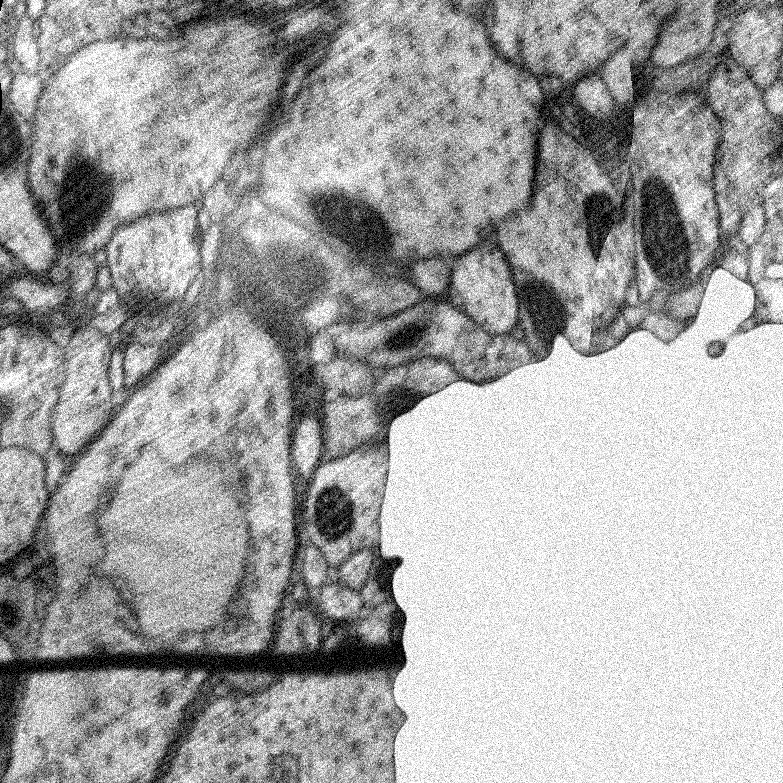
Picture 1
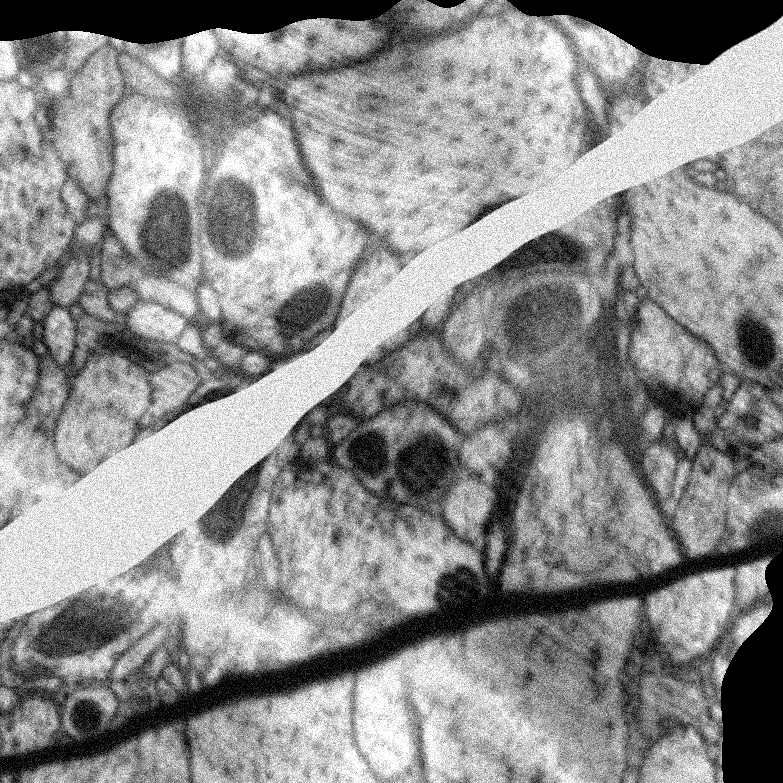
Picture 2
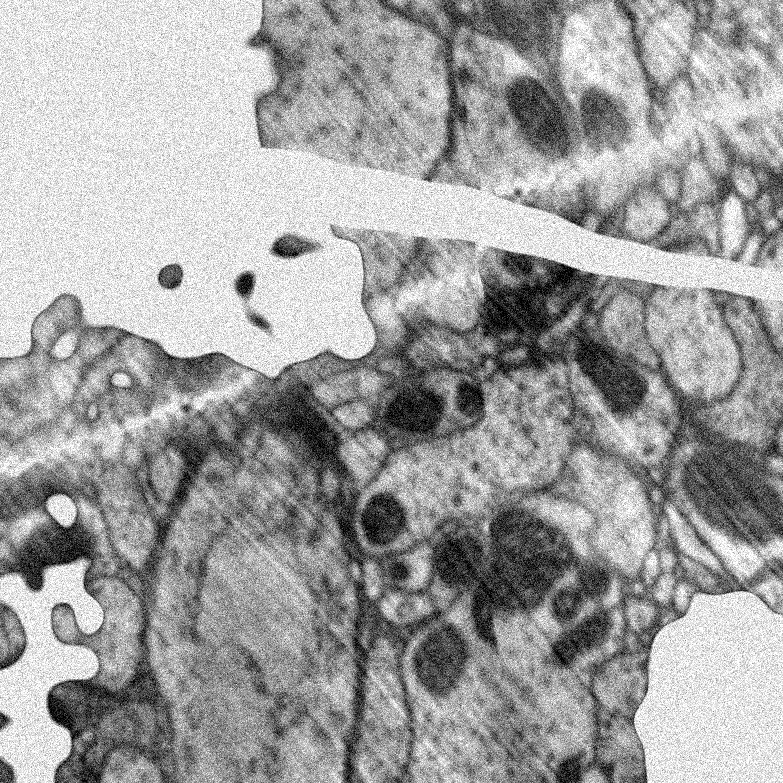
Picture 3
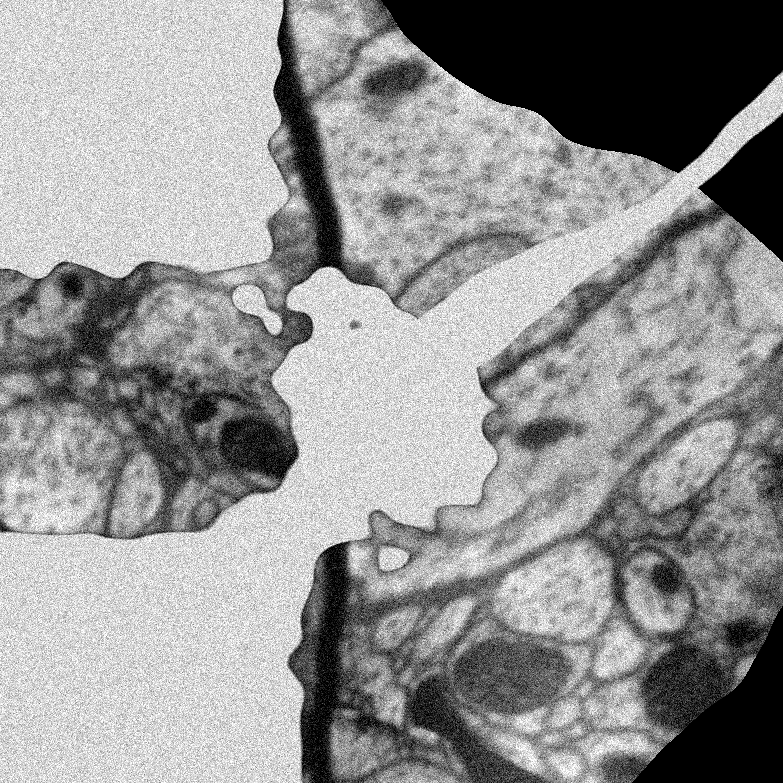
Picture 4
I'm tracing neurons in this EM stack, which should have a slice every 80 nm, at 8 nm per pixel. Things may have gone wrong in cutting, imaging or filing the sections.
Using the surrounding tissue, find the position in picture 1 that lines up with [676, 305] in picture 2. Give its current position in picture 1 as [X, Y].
[161, 201]

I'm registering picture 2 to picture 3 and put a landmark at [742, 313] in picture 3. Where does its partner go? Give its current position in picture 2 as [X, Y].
[47, 390]

